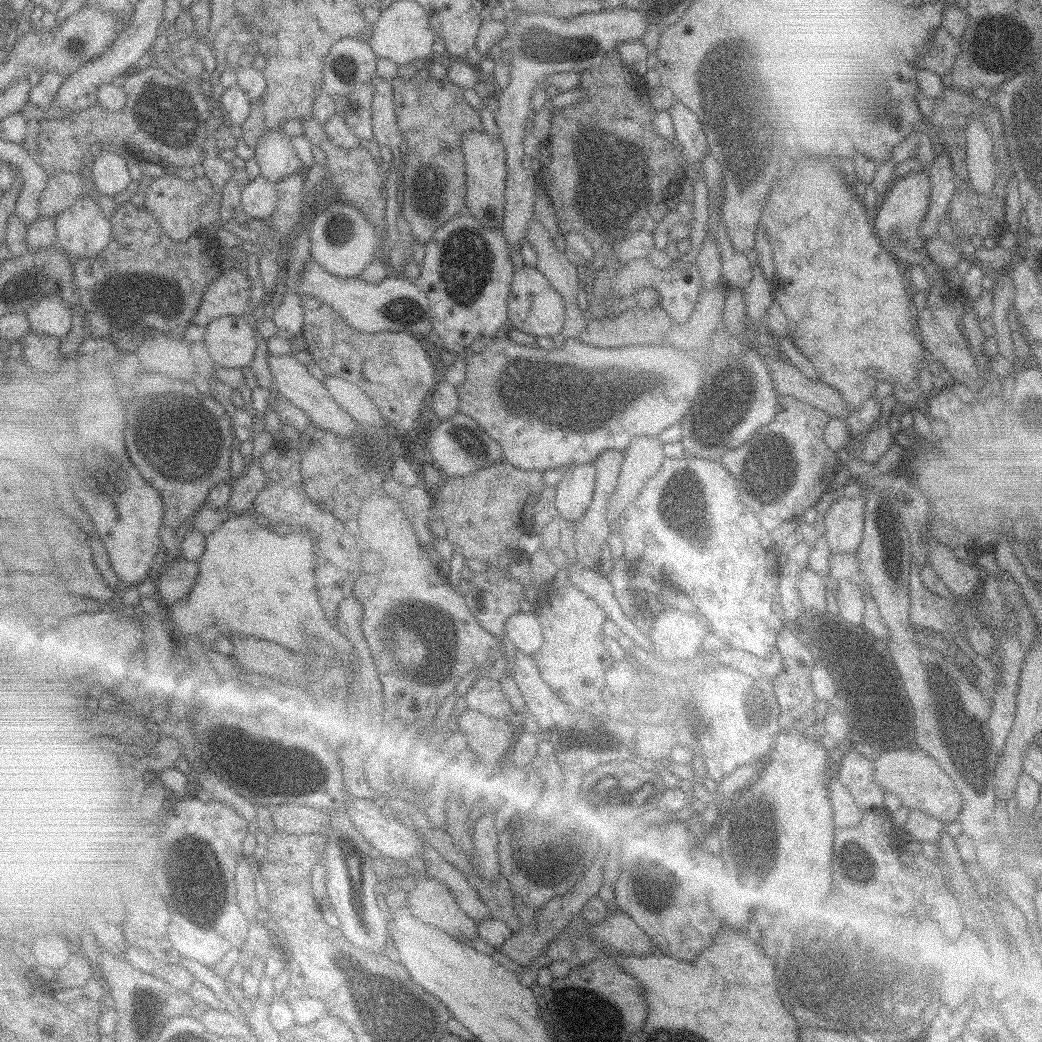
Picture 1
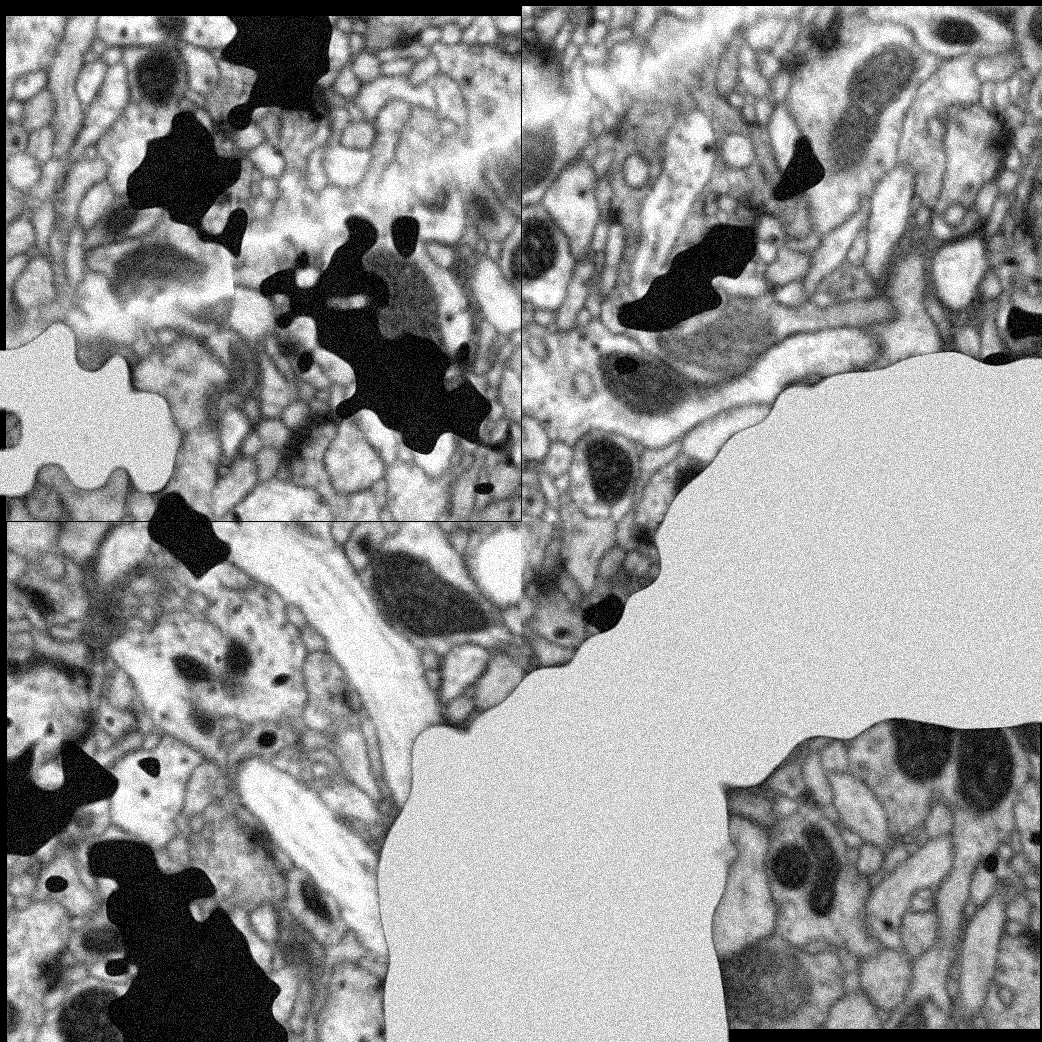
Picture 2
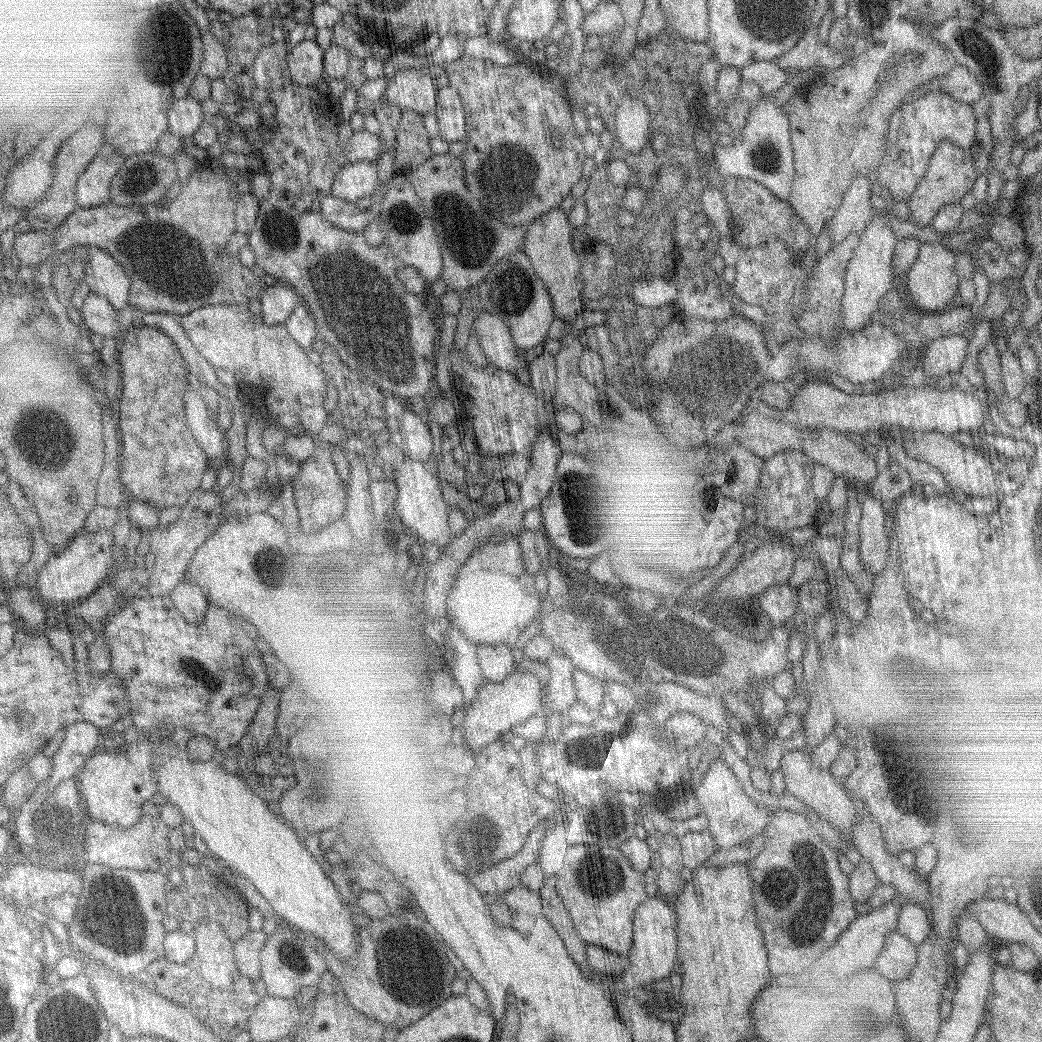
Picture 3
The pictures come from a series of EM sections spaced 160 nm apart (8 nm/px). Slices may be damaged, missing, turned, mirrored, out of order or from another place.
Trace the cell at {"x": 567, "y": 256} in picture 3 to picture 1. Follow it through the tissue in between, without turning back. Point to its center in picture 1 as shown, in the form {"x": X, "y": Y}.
{"x": 487, "y": 172}

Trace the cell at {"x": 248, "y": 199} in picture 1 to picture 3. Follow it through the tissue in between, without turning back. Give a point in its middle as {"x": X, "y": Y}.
{"x": 354, "y": 181}

